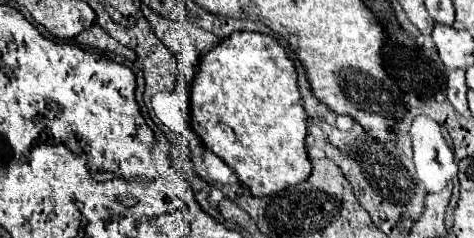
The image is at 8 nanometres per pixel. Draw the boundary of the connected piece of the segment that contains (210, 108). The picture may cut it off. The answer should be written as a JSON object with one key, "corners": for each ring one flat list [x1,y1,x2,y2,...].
{"corners":[[233,32,201,58,191,84,191,126,253,196,267,196,309,178,305,122,295,66,275,38]]}

